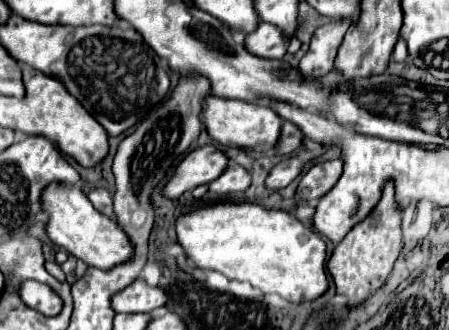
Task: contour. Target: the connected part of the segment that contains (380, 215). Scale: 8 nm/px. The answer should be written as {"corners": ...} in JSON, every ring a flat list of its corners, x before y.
{"corners":[[389,179,383,185,377,207,345,235,345,239,335,247,327,263,327,269,335,281,337,293,345,295,349,299,349,305,363,301,371,289,379,289,387,281,391,265,399,257,401,249,403,249,401,209,395,199,395,183]]}

